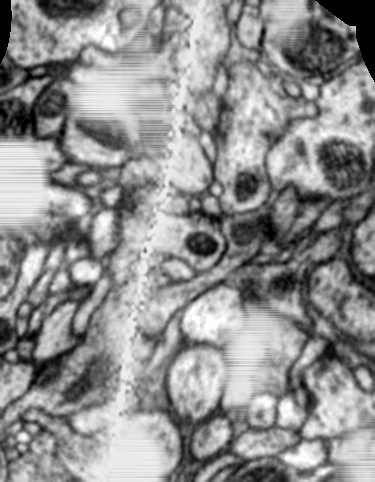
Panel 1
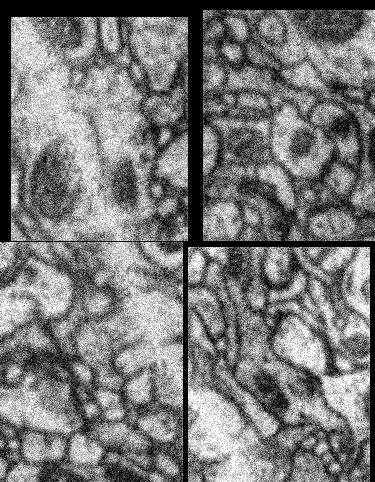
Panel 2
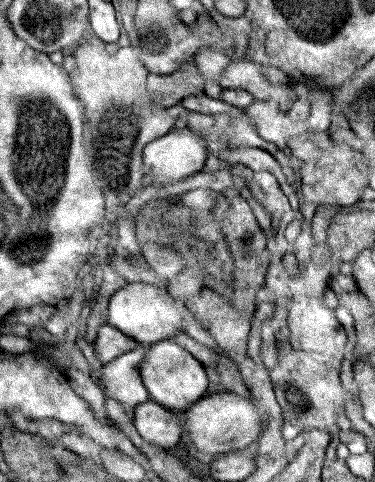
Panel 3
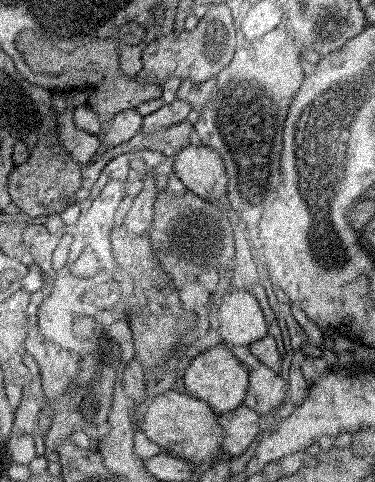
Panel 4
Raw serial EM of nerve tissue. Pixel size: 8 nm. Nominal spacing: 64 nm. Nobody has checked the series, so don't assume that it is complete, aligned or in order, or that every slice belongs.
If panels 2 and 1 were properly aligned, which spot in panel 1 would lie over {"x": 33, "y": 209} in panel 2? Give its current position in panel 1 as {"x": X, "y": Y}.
{"x": 365, "y": 187}

